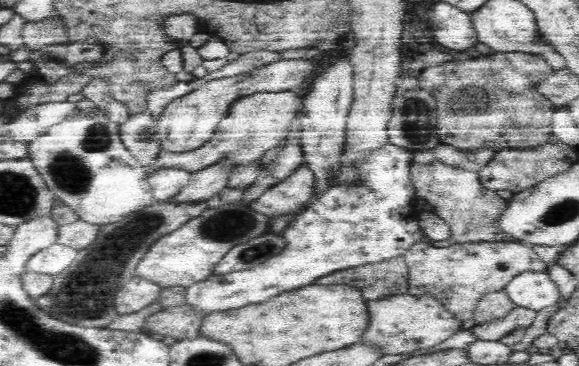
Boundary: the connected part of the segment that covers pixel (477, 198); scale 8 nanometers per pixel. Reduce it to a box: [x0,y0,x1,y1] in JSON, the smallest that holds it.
[411,151,522,247]

